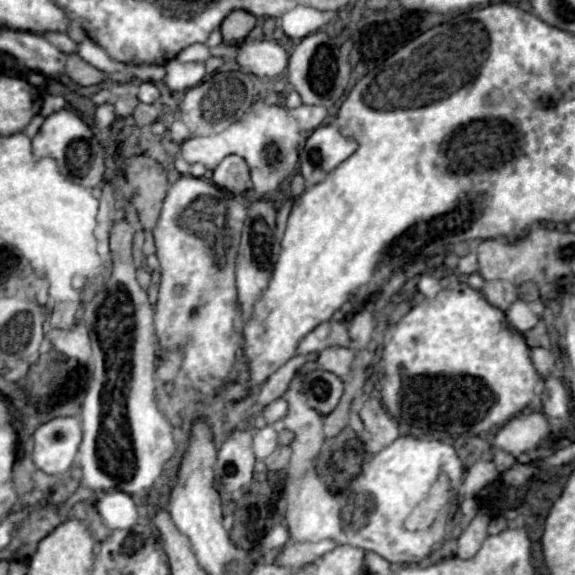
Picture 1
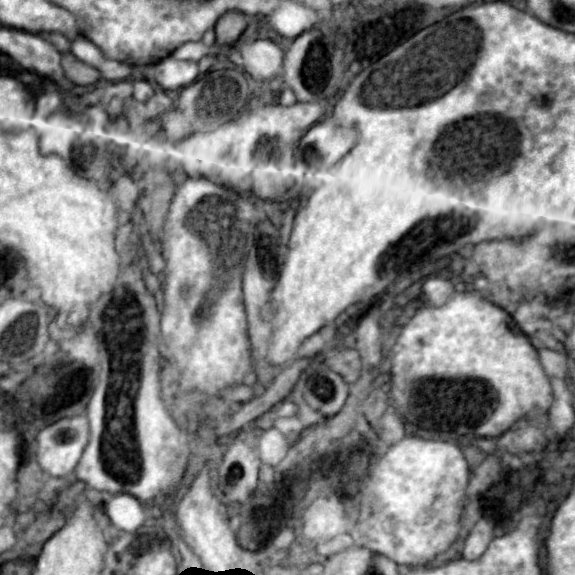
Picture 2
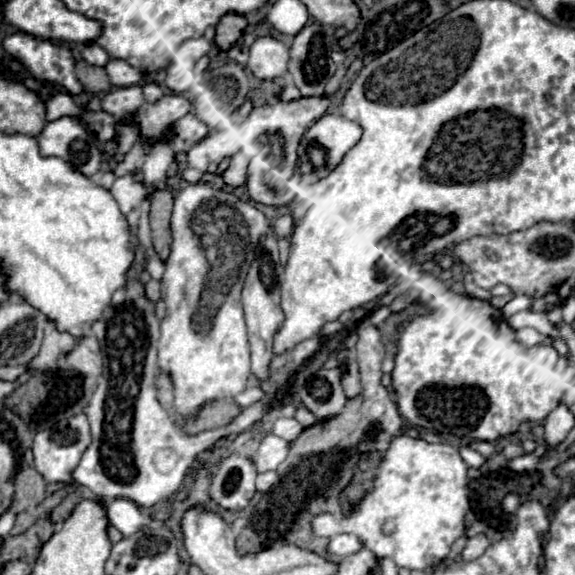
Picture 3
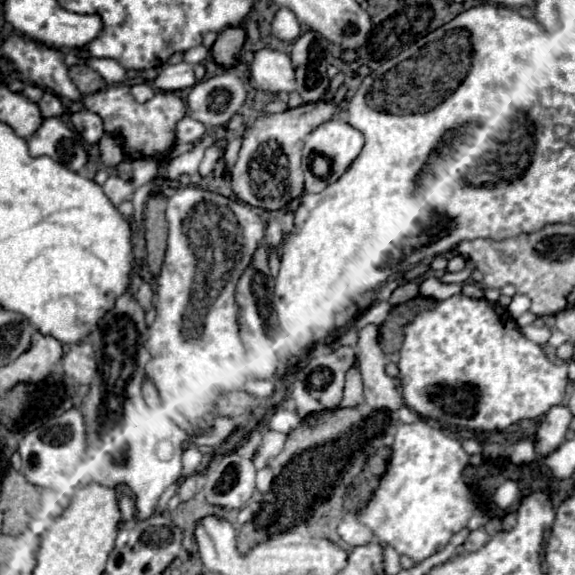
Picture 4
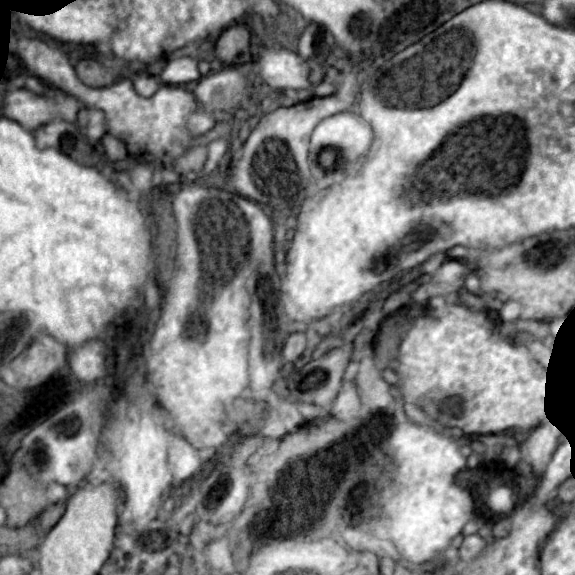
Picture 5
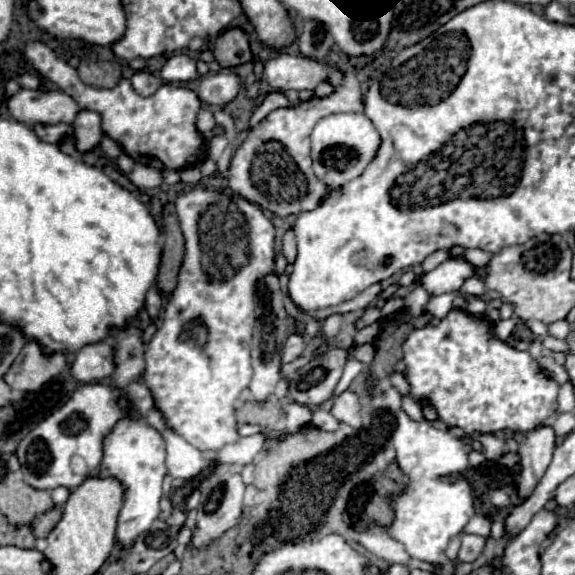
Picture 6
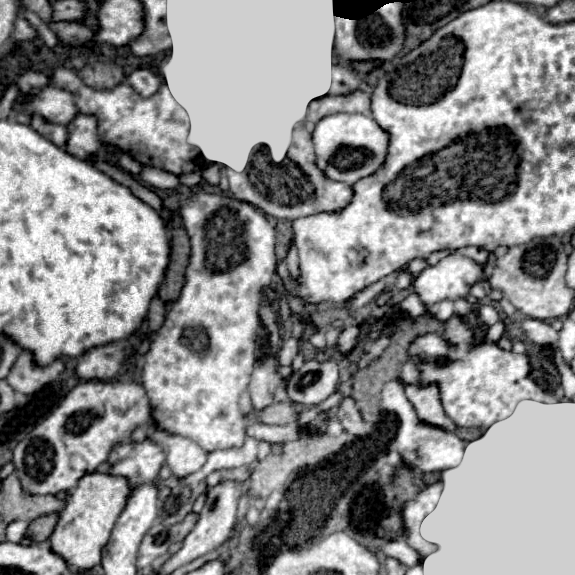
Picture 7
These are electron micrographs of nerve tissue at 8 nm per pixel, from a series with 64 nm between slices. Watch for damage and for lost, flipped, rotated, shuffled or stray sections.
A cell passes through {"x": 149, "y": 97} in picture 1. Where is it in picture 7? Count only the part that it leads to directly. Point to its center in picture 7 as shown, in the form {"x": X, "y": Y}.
{"x": 145, "y": 82}

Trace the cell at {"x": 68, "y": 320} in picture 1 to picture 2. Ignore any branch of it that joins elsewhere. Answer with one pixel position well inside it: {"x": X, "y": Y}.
{"x": 61, "y": 328}

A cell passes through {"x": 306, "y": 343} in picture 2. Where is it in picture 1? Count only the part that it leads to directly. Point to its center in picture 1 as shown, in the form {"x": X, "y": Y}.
{"x": 331, "y": 333}

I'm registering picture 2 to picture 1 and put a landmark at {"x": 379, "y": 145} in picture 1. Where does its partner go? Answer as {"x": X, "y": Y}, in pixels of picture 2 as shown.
{"x": 373, "y": 144}

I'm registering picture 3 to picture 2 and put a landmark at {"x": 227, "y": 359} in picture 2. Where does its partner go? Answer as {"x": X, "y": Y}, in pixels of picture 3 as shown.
{"x": 226, "y": 362}

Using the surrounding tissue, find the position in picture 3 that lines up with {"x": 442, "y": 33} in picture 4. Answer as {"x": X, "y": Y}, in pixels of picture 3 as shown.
{"x": 442, "y": 24}

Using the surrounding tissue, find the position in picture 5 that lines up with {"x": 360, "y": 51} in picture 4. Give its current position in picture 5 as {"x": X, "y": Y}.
{"x": 365, "y": 46}

